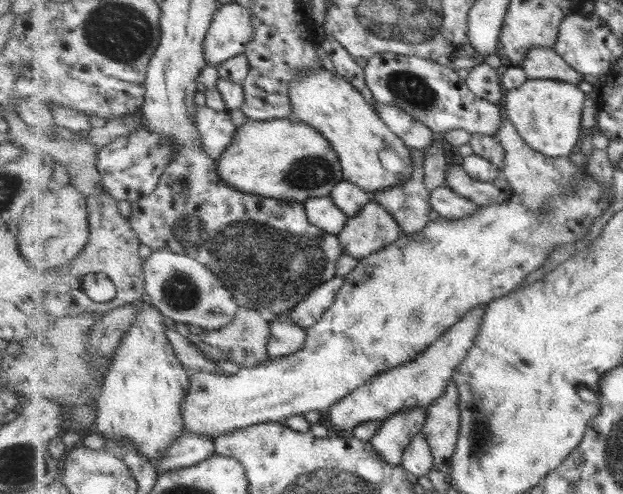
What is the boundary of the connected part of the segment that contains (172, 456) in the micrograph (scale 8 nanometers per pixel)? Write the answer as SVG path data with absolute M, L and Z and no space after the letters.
M184 431L164 456L160 456L155 466L160 471L160 475L163 475L166 470L191 467L214 455L216 454L213 439Z

